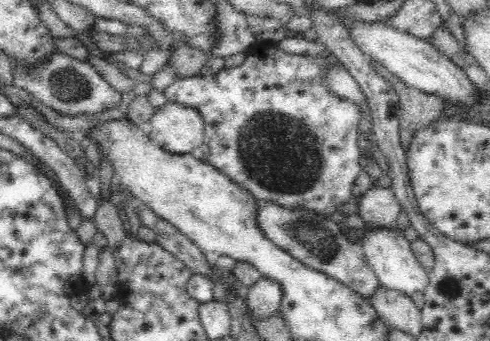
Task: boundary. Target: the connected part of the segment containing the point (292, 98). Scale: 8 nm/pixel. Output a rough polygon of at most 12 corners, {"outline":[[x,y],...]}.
{"outline":[[255,44],[179,77],[207,161],[262,202],[338,212],[363,110],[333,57]]}

